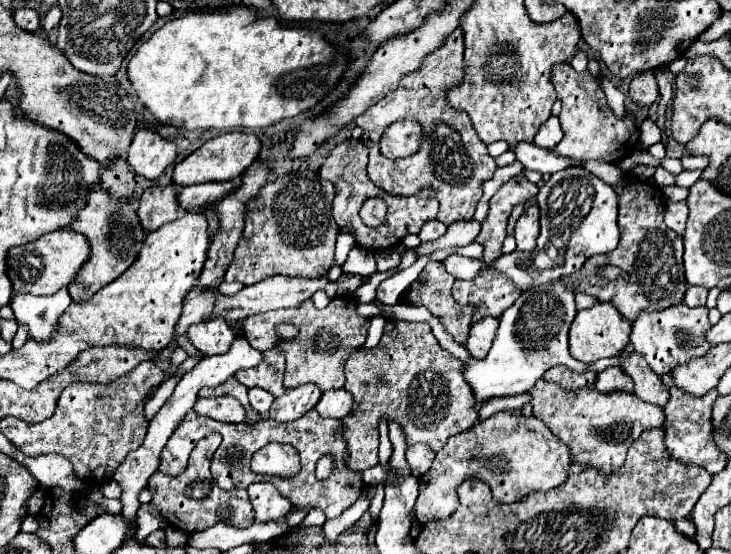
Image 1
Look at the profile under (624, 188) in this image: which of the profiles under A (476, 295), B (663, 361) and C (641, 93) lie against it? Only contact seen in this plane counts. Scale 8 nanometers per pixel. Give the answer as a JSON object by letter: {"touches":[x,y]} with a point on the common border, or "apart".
{"A":"apart","B":{"touches":[657,311]},"C":"apart"}

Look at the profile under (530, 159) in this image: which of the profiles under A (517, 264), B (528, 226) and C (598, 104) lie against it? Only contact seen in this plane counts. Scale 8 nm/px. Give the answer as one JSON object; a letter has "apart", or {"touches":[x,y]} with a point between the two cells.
{"A":{"touches":[565,167]},"B":"apart","C":{"touches":[565,157]}}

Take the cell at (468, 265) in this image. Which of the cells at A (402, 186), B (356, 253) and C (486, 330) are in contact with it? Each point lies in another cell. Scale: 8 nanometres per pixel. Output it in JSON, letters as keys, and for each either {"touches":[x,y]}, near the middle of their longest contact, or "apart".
{"A":"apart","B":"apart","C":"apart"}

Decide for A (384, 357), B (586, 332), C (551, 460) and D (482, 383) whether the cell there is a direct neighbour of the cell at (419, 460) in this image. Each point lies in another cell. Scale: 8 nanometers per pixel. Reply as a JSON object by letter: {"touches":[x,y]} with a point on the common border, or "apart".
{"A":{"touches":[423,444]},"B":"apart","C":{"touches":[430,467]},"D":"apart"}

